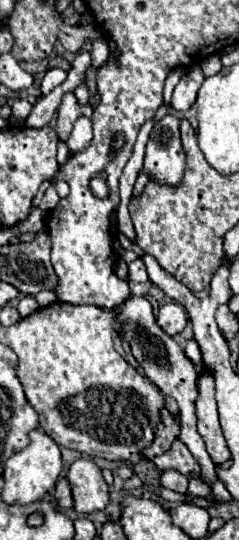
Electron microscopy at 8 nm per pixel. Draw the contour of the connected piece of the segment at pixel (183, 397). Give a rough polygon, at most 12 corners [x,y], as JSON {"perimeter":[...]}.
{"perimeter":[[143,296],[117,312],[117,332],[145,376],[173,396],[179,440],[213,484],[215,464],[197,432],[197,372],[155,324]]}

